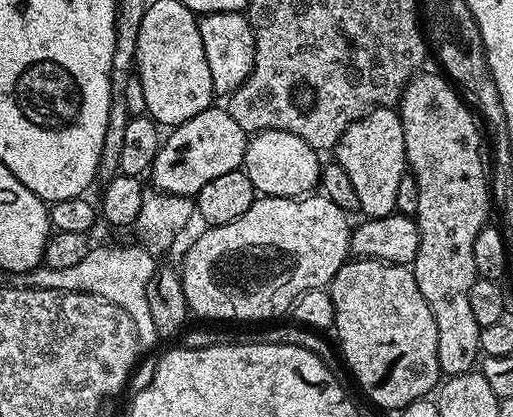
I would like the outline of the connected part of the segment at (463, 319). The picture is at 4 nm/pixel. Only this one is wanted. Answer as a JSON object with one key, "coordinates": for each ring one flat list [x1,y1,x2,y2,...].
{"coordinates":[[420,71,408,80,397,111,405,130,407,166,417,182,417,210,414,219,419,225,419,249,413,271,421,295,425,297,425,302,429,302,429,310,433,310,433,322,437,322,437,362,440,373,449,377,472,371,481,356,480,326,477,318,473,318,473,310,469,306,469,290,477,279,473,242,477,242,477,234,488,227,487,215,492,215,493,205,480,121,467,101,453,87,452,81,427,71]]}

